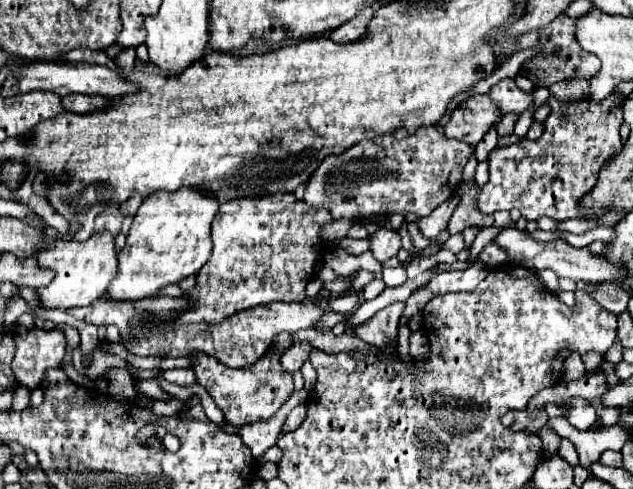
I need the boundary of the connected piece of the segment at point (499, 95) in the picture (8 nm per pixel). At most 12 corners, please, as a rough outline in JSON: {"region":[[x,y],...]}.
{"region":[[510,77],[490,89],[502,113],[520,115],[534,105]]}

